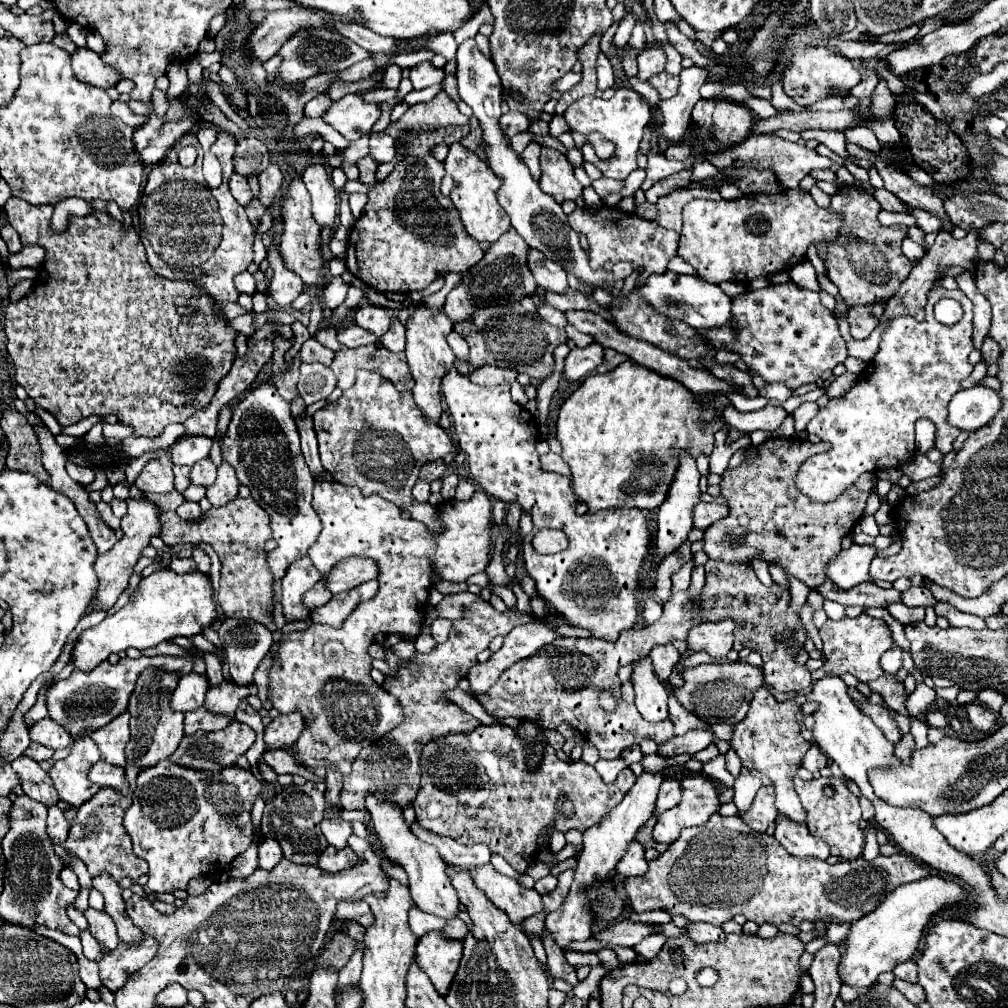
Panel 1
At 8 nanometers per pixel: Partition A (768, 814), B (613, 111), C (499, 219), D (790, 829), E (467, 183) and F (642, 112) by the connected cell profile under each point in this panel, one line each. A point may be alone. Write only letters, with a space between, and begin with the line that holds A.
A
B F
C E
D

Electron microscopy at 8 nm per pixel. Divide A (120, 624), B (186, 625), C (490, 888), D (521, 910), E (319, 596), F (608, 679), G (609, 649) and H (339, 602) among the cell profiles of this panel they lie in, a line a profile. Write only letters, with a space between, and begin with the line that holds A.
A B
C D
E
F G
H

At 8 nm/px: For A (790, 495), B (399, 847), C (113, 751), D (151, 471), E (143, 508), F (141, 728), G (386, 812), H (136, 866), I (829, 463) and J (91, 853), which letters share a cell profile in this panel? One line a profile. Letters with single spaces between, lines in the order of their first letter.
A
B G
C
D
E
F
H J
I

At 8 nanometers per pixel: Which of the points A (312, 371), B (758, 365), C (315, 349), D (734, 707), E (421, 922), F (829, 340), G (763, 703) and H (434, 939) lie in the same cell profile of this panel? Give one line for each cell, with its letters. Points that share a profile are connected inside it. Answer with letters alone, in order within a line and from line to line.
A
B F
C
D
E
G
H

